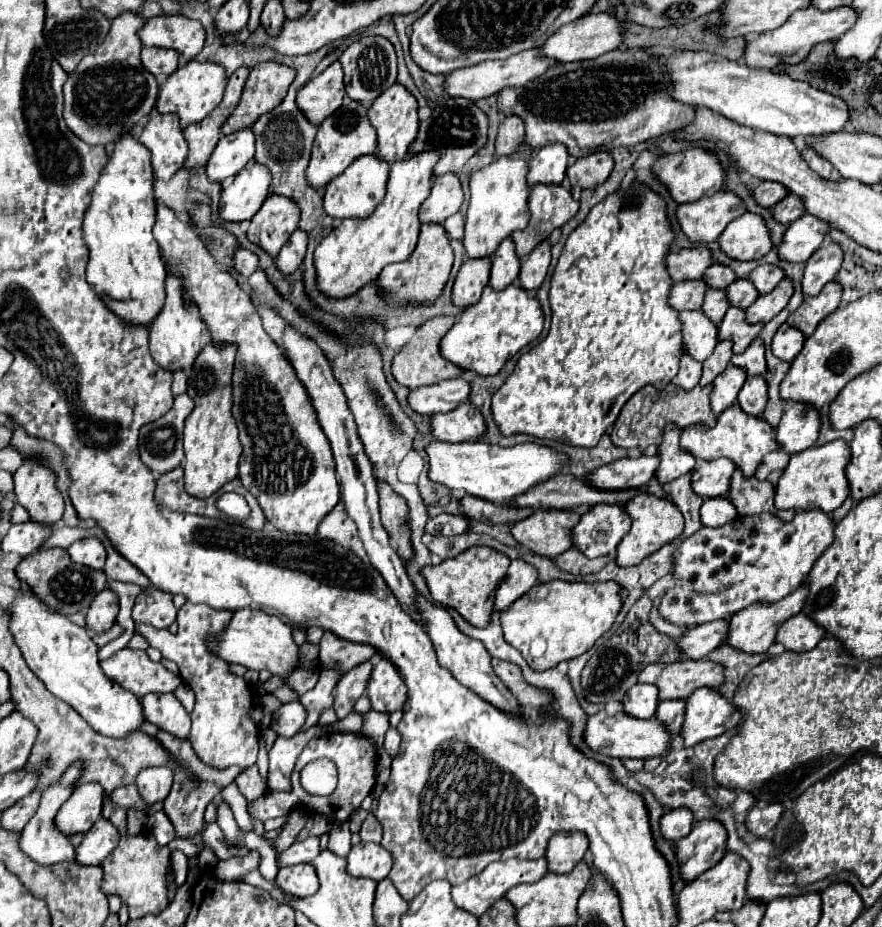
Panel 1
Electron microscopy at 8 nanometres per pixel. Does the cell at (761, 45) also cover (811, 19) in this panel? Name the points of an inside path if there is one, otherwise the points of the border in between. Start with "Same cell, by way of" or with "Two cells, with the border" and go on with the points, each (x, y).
Same cell, by way of (765, 42)

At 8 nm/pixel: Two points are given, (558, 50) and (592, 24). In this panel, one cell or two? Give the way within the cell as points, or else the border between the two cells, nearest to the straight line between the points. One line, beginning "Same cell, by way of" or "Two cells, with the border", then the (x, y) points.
Same cell, by way of (579, 43)

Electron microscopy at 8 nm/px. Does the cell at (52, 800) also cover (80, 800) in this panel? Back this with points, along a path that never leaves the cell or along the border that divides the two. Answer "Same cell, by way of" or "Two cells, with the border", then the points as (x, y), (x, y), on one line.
Two cells, with the border (69, 837), (64, 836), (56, 828), (54, 816), (64, 805), (64, 802), (70, 798), (74, 787)

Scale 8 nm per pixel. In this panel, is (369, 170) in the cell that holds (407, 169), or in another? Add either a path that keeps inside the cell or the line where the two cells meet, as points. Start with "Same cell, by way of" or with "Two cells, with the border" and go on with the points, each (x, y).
Two cells, with the border (342, 220), (356, 219), (357, 221), (365, 221), (368, 216), (374, 213), (380, 202), (383, 202), (383, 199), (385, 199), (391, 168), (390, 164)

